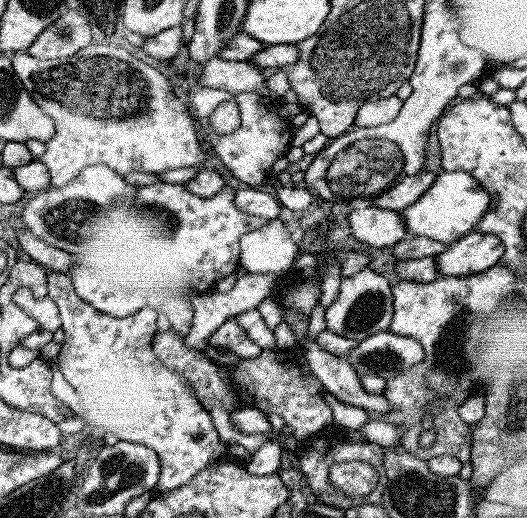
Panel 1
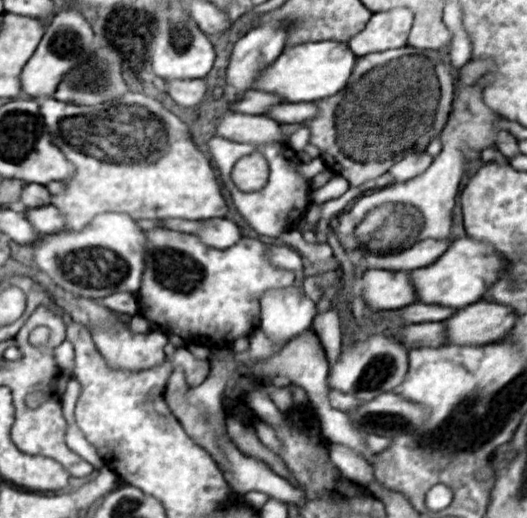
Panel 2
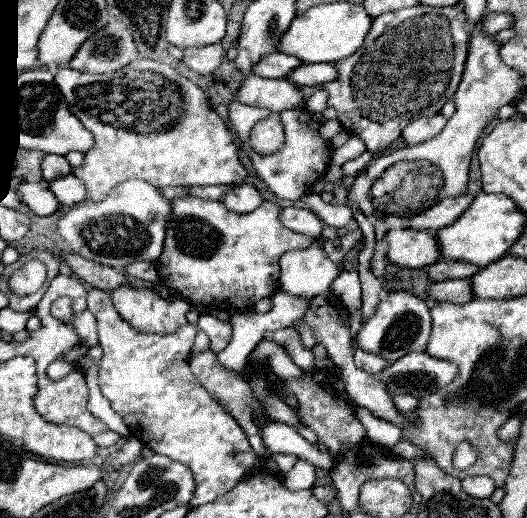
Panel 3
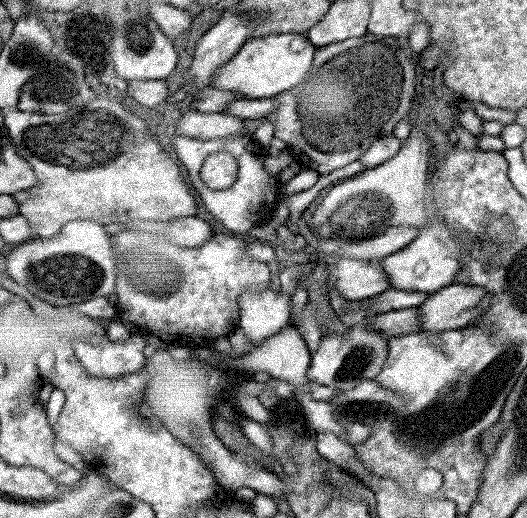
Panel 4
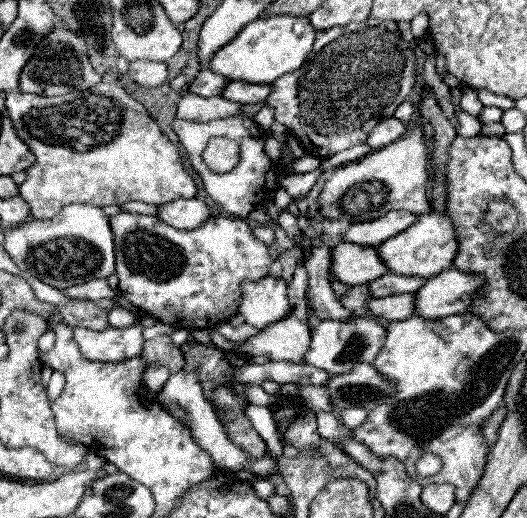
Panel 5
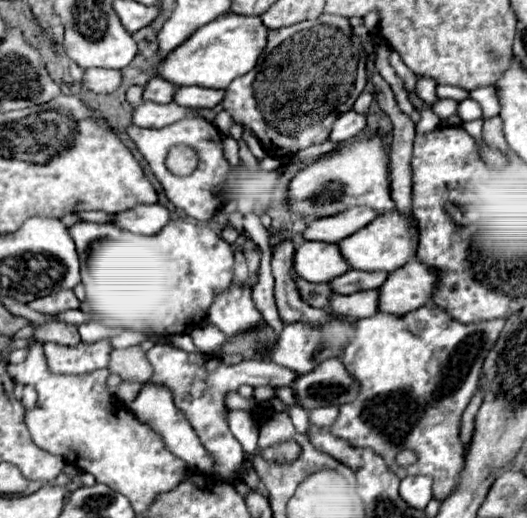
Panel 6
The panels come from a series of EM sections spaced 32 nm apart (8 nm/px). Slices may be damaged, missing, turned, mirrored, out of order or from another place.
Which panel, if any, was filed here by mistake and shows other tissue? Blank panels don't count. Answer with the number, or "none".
none

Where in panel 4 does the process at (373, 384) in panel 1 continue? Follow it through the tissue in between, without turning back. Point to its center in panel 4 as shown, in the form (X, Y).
(358, 432)

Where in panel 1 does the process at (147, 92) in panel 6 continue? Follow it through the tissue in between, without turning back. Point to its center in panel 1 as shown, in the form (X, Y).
(241, 48)

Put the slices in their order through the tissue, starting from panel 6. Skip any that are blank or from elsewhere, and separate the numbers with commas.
6, 5, 4, 2, 3, 1

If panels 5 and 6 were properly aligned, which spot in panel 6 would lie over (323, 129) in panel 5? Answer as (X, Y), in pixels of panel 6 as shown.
(282, 128)

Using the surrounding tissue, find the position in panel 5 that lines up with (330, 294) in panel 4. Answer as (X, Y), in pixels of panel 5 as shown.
(331, 278)

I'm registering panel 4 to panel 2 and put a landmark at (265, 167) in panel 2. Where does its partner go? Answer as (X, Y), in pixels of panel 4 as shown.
(233, 164)

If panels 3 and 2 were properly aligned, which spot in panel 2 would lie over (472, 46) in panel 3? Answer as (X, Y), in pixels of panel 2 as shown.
(458, 89)

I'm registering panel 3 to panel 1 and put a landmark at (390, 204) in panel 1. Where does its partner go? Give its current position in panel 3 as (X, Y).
(431, 224)

